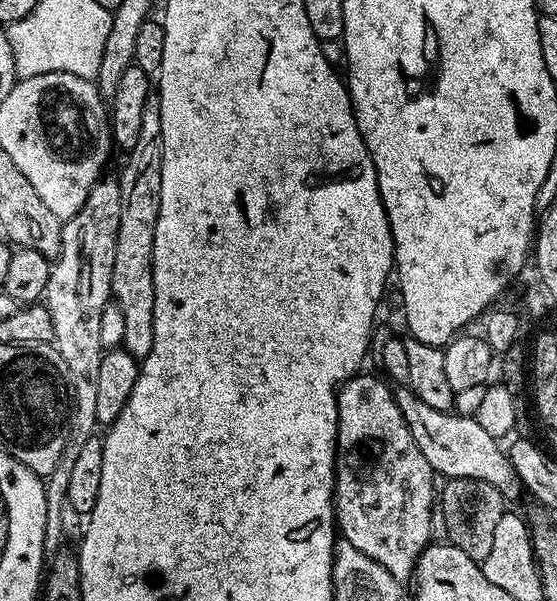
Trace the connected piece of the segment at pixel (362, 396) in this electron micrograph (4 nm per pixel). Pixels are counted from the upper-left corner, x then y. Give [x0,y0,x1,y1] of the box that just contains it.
[334,372,436,584]

